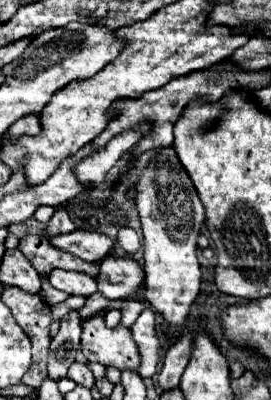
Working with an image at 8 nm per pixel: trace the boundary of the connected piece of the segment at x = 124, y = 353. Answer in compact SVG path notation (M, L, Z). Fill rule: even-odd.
M102 314L84 320L80 350L88 362L132 372L140 366L140 352L130 330L124 326L106 328Z

